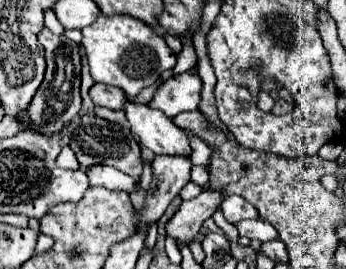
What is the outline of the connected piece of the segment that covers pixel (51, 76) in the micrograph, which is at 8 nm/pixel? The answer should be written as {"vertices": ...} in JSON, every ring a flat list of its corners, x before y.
{"vertices":[[43,28,43,32,39,32,39,42,45,48,45,56,47,56,47,70,45,70,45,78,43,84,39,86,37,94,33,96,31,104,27,106,25,114,27,114,27,128,43,134,43,136,51,136,63,130,63,126,79,114,81,110,81,94,79,94,79,84,81,84,81,58,79,58,79,46,71,40,67,40,65,36,55,36,51,34,47,28]]}

